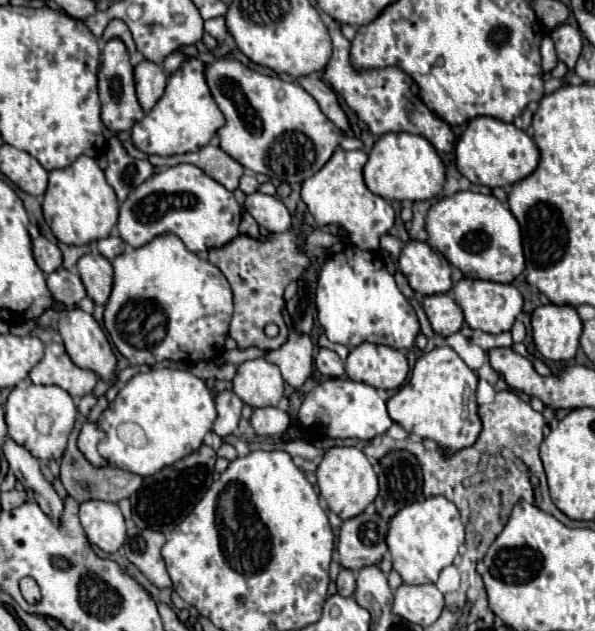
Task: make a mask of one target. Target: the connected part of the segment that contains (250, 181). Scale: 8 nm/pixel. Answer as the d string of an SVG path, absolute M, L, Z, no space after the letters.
M246 171L246 173L240 177L240 189L242 189L246 195L256 193L256 191L258 191L258 187L260 187L260 183L256 181L256 175L254 175L254 173Z

